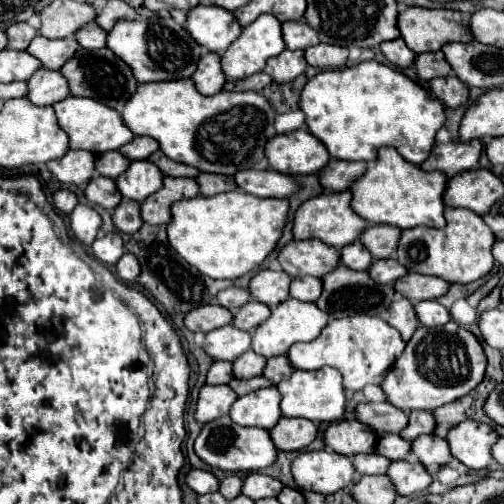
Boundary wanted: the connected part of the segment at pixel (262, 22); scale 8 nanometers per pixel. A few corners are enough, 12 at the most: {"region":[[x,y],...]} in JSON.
{"region":[[260,15],[222,55],[226,79],[260,73],[286,49],[280,21]]}

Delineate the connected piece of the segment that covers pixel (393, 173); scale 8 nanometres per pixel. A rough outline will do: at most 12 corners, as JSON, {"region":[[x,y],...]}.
{"region":[[384,147],[352,211],[400,229],[444,227],[446,175]]}

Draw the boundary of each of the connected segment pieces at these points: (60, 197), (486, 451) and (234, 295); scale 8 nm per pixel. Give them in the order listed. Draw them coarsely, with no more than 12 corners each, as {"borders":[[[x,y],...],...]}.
{"borders":[[[70,191],[54,193],[54,209],[68,215],[78,199]],[[476,421],[446,437],[452,457],[476,471],[492,461],[498,433]],[[240,287],[216,295],[222,307],[236,313],[250,301],[250,293]]]}

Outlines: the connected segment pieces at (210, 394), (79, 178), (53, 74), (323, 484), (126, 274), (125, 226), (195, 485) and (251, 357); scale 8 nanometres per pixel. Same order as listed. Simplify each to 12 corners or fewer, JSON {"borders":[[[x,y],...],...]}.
{"borders":[[[204,385],[196,421],[228,415],[236,393],[228,385]],[[68,151],[46,167],[60,183],[84,185],[94,153]],[[38,69],[28,79],[34,105],[68,97],[68,81],[58,71]],[[334,451],[292,461],[300,489],[336,493],[354,479],[352,461]],[[124,253],[116,263],[122,281],[134,281],[140,265],[132,253]],[[122,201],[112,213],[114,227],[136,233],[140,203]],[[190,469],[186,485],[198,495],[214,493],[218,479],[204,469]],[[250,349],[232,361],[236,379],[262,375],[266,359]]]}

